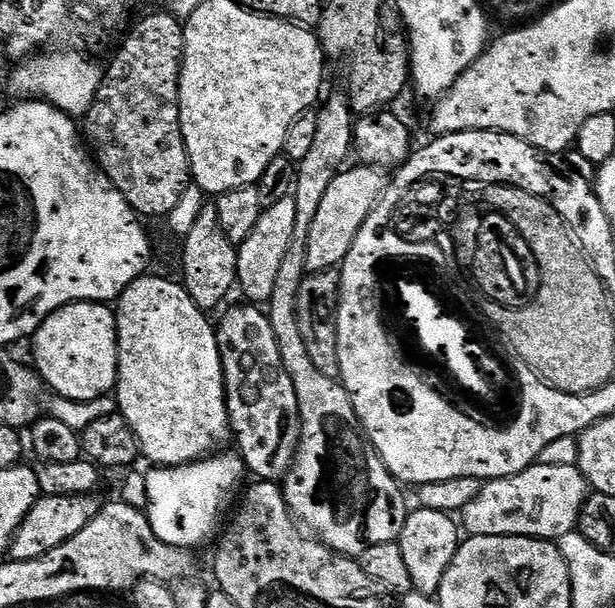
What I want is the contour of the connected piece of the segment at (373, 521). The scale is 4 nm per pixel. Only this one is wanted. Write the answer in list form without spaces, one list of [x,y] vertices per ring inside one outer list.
[[[339,93],[325,102],[317,116],[313,144],[308,154],[297,163],[293,187],[297,224],[293,228],[289,256],[285,256],[281,264],[269,303],[273,336],[281,352],[281,364],[285,364],[289,380],[293,380],[299,409],[298,441],[282,475],[281,489],[287,509],[318,541],[338,554],[358,556],[367,546],[398,542],[405,528],[409,505],[403,499],[404,487],[389,473],[375,445],[363,431],[342,382],[325,376],[325,372],[320,372],[313,360],[309,360],[309,351],[305,348],[297,320],[297,296],[305,277],[309,224],[317,214],[325,188],[329,188],[346,163],[343,161],[347,154],[349,158],[353,150],[353,111],[346,97]]]

